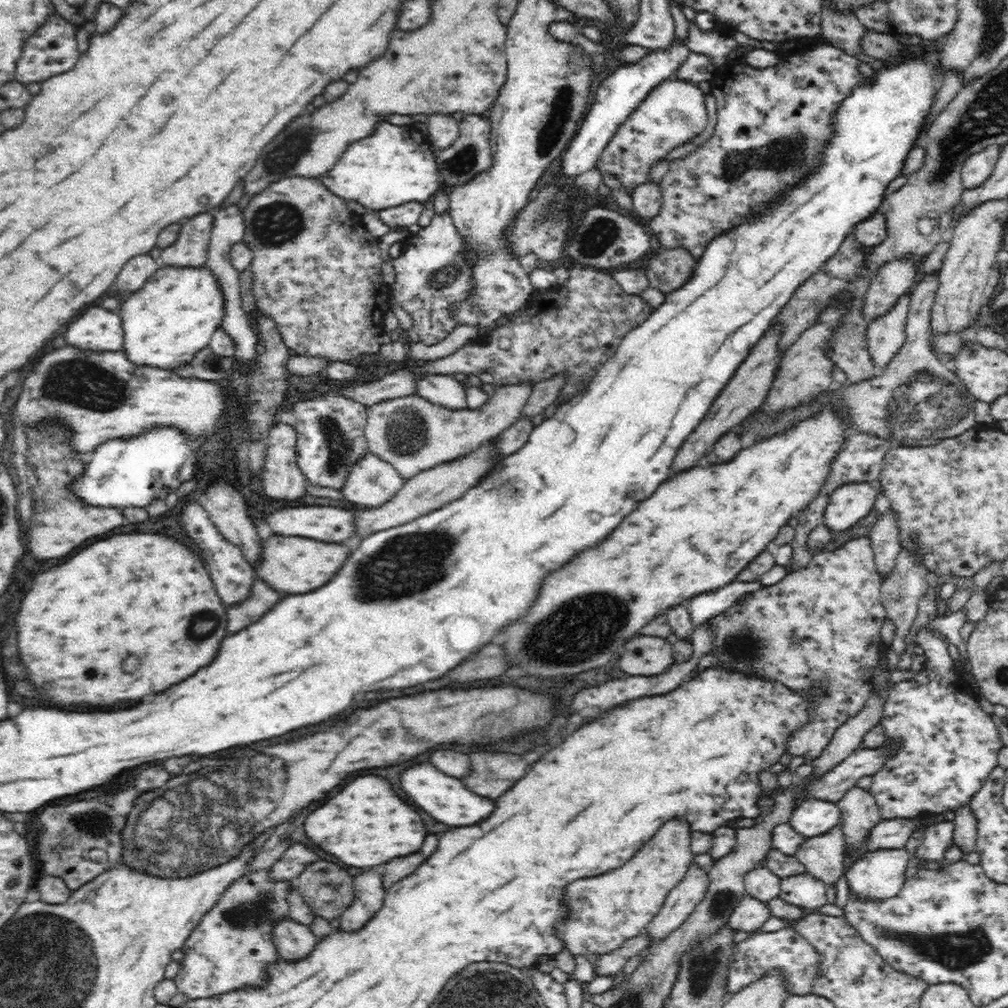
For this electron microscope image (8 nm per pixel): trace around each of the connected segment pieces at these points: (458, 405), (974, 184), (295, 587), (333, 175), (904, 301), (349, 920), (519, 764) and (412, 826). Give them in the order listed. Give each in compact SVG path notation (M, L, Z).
M453 376L418 377L416 393L434 404L456 410L467 408L466 388Z
M987 145L982 152L974 153L965 159L961 168L962 185L965 189L978 188L994 172L1001 145Z
M270 535L263 540L262 560L256 566L258 576L268 583L275 591L286 595L299 595L320 588L342 568L349 556L348 546L344 543L320 542L299 536Z
M382 121L366 140L354 142L319 179L336 196L360 202L372 212L406 202L426 202L434 198L441 183L434 154L427 137L416 128Z
M902 294L888 313L869 322L868 351L874 365L885 368L890 358L904 345L910 302L909 294Z
M359 872L353 877L355 897L338 918L338 930L352 933L364 928L382 908L385 893L382 876Z
M496 752L470 754L472 774L462 782L476 794L486 798L498 798L512 788L528 767L523 755Z
M360 776L350 782L322 808L308 814L304 830L318 848L354 868L378 866L392 858L414 854L422 848L426 838L420 814L392 790L388 780L380 776Z

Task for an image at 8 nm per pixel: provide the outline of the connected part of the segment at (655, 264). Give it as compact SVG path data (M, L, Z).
M685 248L660 250L656 255L645 258L642 268L647 275L650 286L658 288L664 294L682 288L691 279L694 272L694 257Z

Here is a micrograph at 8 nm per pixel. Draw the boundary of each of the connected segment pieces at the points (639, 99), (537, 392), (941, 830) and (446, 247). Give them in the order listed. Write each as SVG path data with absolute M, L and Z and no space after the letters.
M675 40L674 45L667 51L650 51L639 62L618 65L610 76L602 79L596 90L594 103L586 112L577 135L570 140L570 146L566 148L565 155L562 156L559 173L565 177L575 178L592 170L621 124L626 122L626 119L646 99L646 96L649 96L653 88L656 88L663 80L672 78L690 53L691 50L687 45Z
M556 376L533 385L530 398L526 400L524 410L518 418L522 417L522 419L529 420L532 416L541 414L546 406L550 406L550 404L554 403L554 400L560 392L560 388L565 384L566 378L568 377Z
M943 821L925 828L922 844L912 854L916 859L937 865L943 861L946 852L953 846L953 822Z
M449 213L434 215L428 226L406 236L401 241L400 254L391 261L391 264L395 272L395 282L389 288L393 291L395 302L412 317L413 329L420 341L424 344L438 344L447 338L457 327L455 320L449 316L449 309L453 303L464 301L472 288L471 266L462 257L462 237L458 235Z

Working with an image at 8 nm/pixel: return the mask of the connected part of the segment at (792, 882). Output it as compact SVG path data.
M807 871L780 878L779 889L780 899L801 909L818 909L826 904L826 885Z

